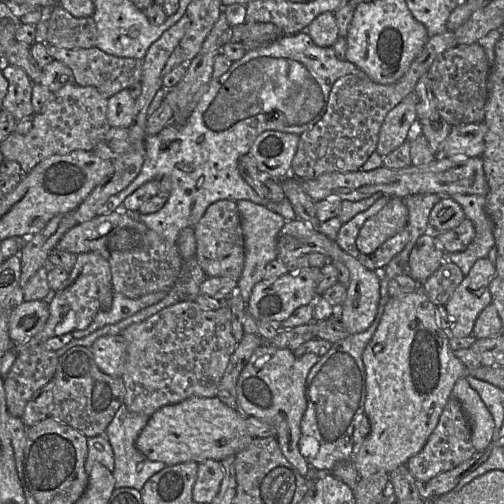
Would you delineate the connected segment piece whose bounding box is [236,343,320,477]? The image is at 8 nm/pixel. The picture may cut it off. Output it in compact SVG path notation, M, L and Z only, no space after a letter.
M263 343L243 368L236 386L239 410L245 416L253 416L276 429L276 439L283 455L303 477L310 467L299 448L301 421L307 408L305 387L307 376L319 358L313 353L296 357L291 350Z

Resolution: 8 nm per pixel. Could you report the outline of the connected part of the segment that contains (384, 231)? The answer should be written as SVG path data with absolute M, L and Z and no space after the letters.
M389 197L387 204L367 219L356 238L356 247L363 254L373 253L408 224L408 209L401 198Z

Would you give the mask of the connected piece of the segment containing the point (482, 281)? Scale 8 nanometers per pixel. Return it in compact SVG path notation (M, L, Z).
M480 258L463 277L444 305L451 318L451 328L447 332L449 337L472 335L478 315L492 302L488 285L494 274L494 265L487 258Z

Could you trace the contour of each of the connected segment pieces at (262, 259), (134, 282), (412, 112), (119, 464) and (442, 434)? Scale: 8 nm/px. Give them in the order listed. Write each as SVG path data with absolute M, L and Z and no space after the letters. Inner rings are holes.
M249 200L237 201L237 207L244 235L245 263L236 292L239 293L246 305L255 285L263 280L263 274L268 263L277 259L277 237L286 220L280 214Z
M120 209L108 215L96 215L67 231L56 249L75 255L86 252L102 255L110 264L114 292L128 298L136 299L149 293L169 291L177 282L183 265L177 245L168 244L139 221L137 214Z
M412 91L387 113L379 130L375 150L382 157L410 139L415 129L420 129L420 124L416 119L416 102L417 96Z
M122 404L106 429L107 439L114 452L115 467L113 476L116 489L129 487L141 491L146 481L166 466L161 461L151 461L136 447L137 438L146 426L148 419L148 416L133 413L128 410L125 404Z
M450 396L437 426L429 436L424 447L408 459L406 465L417 481L428 481L436 475L449 471L470 459L476 452L471 442L471 426L458 399Z

